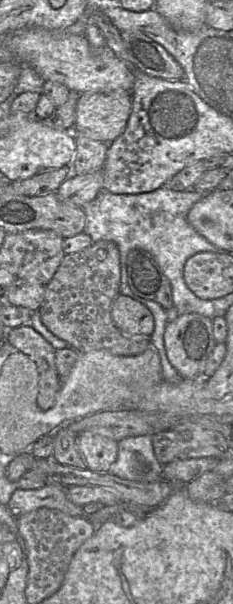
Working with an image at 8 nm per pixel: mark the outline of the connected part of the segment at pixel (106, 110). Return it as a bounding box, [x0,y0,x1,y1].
[74,92,131,144]

